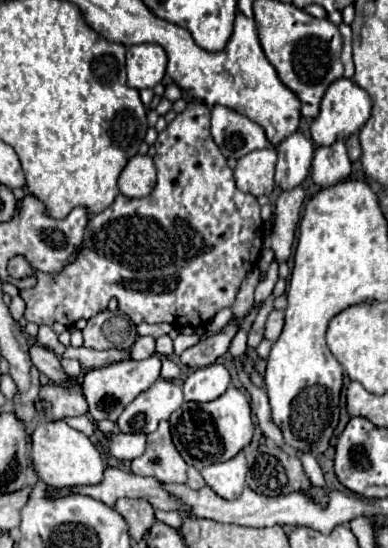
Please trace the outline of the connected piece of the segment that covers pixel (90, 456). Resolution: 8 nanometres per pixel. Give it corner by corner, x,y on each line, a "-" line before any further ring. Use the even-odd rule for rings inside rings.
40,421
32,435
32,461
34,469
42,481
54,489
62,487
80,487
80,485
98,485
106,469
100,451
94,443
80,431
72,429
66,421

